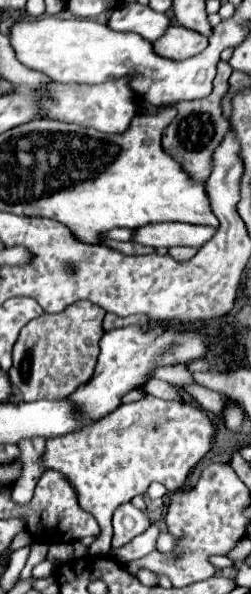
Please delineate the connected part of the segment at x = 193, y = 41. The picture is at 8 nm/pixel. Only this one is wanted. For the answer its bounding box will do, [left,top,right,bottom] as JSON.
[153,24,207,60]

